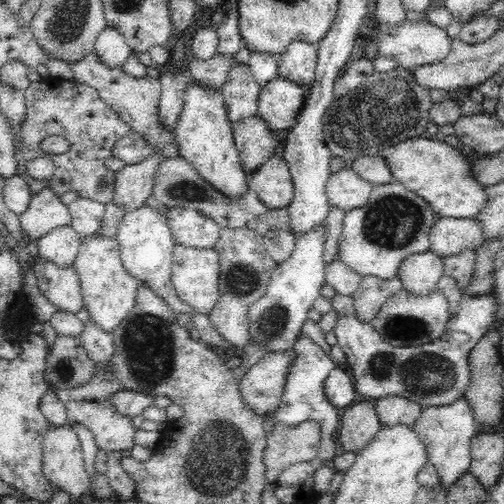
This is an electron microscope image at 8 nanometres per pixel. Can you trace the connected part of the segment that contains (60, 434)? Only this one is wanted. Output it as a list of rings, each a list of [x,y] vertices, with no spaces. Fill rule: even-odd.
[[[70,424],[48,431],[42,452],[42,469],[54,490],[61,487],[80,501],[87,492],[90,476],[84,467],[82,444]]]

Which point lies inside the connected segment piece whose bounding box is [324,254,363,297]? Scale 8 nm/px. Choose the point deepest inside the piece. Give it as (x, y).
(344, 280)

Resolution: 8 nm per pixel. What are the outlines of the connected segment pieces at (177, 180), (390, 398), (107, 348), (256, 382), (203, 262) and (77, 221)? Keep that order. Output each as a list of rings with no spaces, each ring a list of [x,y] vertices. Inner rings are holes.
[[[174,155],[163,160],[160,168],[156,170],[154,178],[154,188],[152,194],[163,202],[166,208],[182,206],[193,208],[204,213],[212,220],[216,221],[222,228],[250,229],[257,231],[263,237],[272,230],[283,230],[291,232],[290,211],[288,205],[283,207],[268,207],[264,201],[260,200],[258,193],[249,186],[237,197],[228,197],[226,193],[216,189],[210,182],[200,176],[194,165],[190,164],[182,155]]]
[[[389,394],[375,399],[374,408],[383,426],[413,426],[420,418],[423,406],[404,395]]]
[[[90,320],[84,324],[82,335],[79,338],[88,351],[89,358],[94,360],[96,366],[112,360],[114,352],[113,332],[106,332]]]
[[[293,349],[270,351],[246,372],[241,380],[240,391],[244,401],[256,413],[270,414],[278,408],[297,355]]]
[[[176,243],[173,248],[173,261],[171,266],[171,281],[175,292],[192,306],[198,313],[208,315],[218,303],[220,297],[219,287],[220,255],[212,248],[186,247]]]
[[[80,197],[69,204],[68,208],[72,215],[72,228],[78,232],[78,235],[82,238],[96,235],[104,220],[105,204]]]

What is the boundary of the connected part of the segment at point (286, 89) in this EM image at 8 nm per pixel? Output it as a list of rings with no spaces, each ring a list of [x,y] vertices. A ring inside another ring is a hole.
[[[280,76],[272,78],[262,85],[257,116],[273,131],[290,128],[304,104],[305,87]]]

